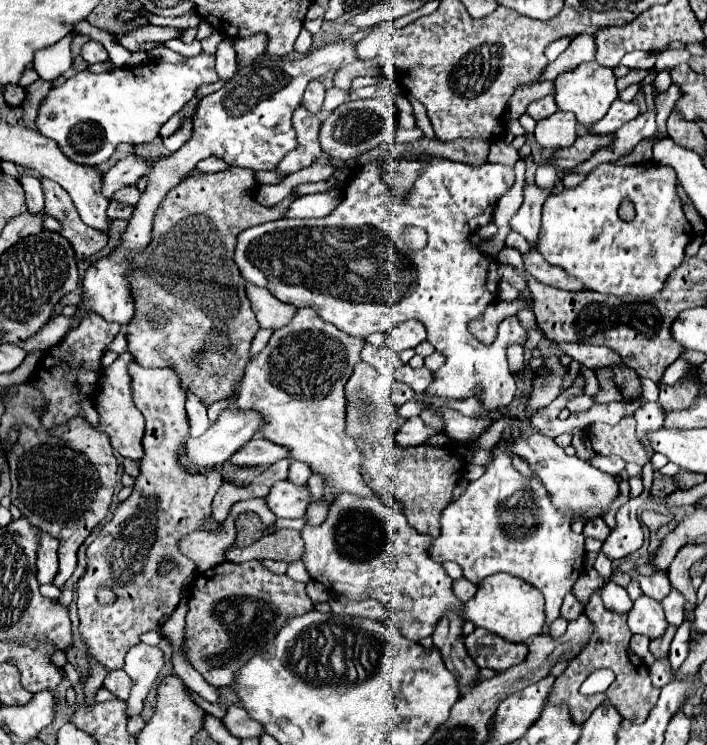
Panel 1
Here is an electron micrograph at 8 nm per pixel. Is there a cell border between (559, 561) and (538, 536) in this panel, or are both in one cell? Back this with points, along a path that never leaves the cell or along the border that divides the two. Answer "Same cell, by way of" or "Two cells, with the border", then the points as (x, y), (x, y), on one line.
Same cell, by way of (557, 564)

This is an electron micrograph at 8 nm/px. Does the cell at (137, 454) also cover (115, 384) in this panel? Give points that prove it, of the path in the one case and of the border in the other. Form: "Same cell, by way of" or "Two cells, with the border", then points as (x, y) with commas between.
Same cell, by way of (122, 425), (125, 400), (125, 389)

